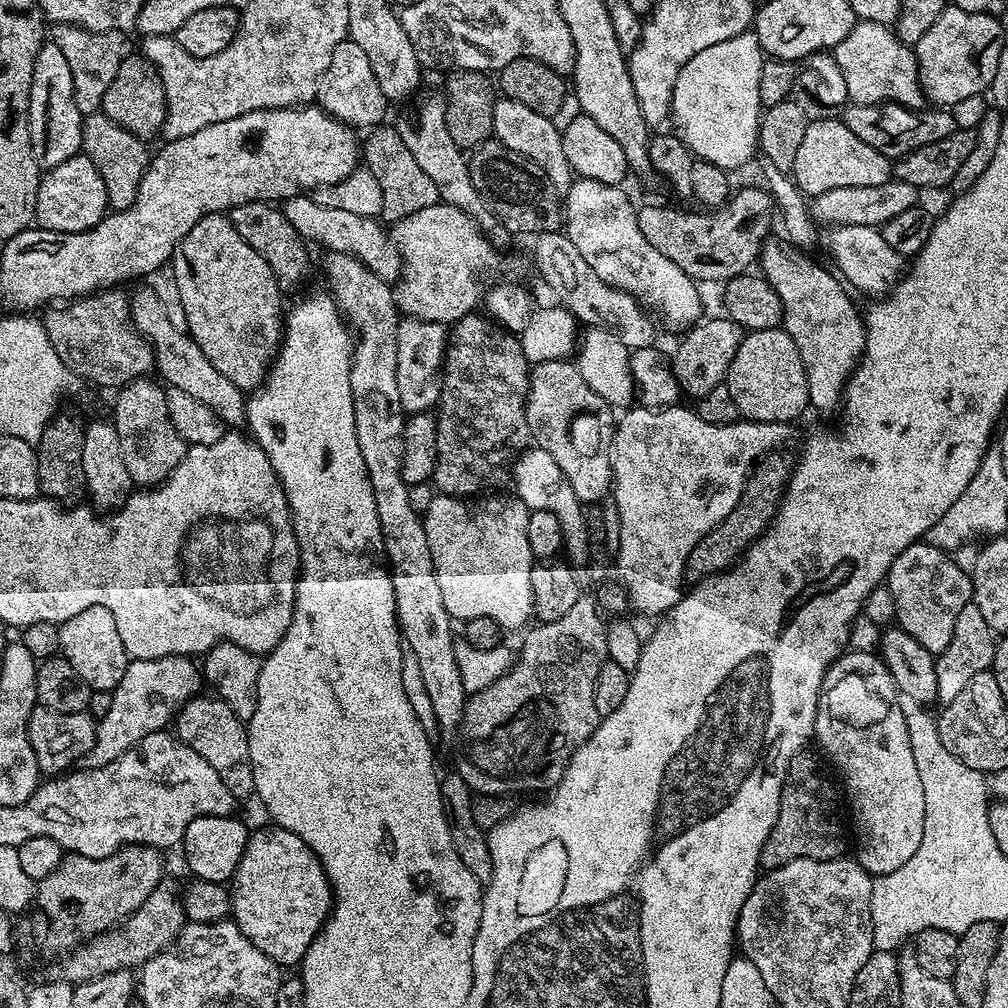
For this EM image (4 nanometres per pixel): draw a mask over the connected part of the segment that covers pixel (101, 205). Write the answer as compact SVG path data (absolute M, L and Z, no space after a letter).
M81 154L66 158L66 162L47 169L41 175L35 218L39 227L51 232L85 232L98 226L98 222L102 222L109 211L106 182L102 182L102 174L94 170L94 162L90 162L88 156Z

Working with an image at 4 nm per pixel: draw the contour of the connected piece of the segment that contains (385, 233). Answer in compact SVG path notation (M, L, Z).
M308 194L283 201L282 211L290 226L294 226L304 241L312 243L313 240L316 244L325 244L325 249L344 252L361 260L370 270L374 270L374 274L378 274L378 278L389 282L399 281L402 271L400 251L392 241L389 229L379 219L353 214L350 210L338 210L334 206L322 206Z

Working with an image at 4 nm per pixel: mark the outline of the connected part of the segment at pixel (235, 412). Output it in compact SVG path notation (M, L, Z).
M140 286L136 293L131 293L130 303L132 323L140 335L151 344L152 352L156 355L155 371L160 372L159 379L168 388L186 390L186 394L190 394L190 398L198 398L202 406L210 406L210 410L214 410L214 414L218 414L218 418L223 420L225 425L243 425L248 414L246 393L234 386L230 378L224 377L222 370L213 366L210 358L202 354L198 342L194 342L185 329L170 326L166 310L162 310L162 302L158 302L158 294L154 294L154 290L147 286Z

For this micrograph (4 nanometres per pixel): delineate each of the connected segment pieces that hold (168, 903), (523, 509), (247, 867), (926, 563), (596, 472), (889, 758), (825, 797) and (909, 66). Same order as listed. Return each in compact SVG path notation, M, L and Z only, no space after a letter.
M171 878L161 880L154 894L150 894L150 898L146 898L146 902L142 902L142 906L134 910L134 914L127 916L122 923L81 944L71 954L49 963L52 965L48 968L47 979L60 980L63 984L73 986L85 984L102 974L117 972L122 968L139 969L159 952L169 951L180 937L186 923L181 892L182 888Z
M437 494L426 513L424 529L434 558L436 581L442 589L442 602L446 602L453 621L494 618L502 630L523 629L534 616L530 590L534 557L530 538L526 538L530 509L515 494L485 504L472 503L476 502Z
M279 826L260 828L249 835L246 850L242 854L242 862L238 862L236 874L230 881L230 895L232 898L231 919L240 927L242 934L250 938L266 958L281 966L299 965L306 950L320 933L329 912L332 910L332 888L328 885L328 876L320 865L320 860L308 849L306 842L298 838L290 830Z
M927 542L911 544L894 558L886 577L886 588L896 603L895 623L910 638L918 638L926 650L939 654L954 638L954 622L962 606L972 603L972 578L951 560L949 553Z
M571 359L558 361L542 361L531 369L528 377L528 401L524 407L528 419L528 431L531 439L562 469L562 474L574 486L574 494L585 505L591 506L595 500L609 495L612 490L612 457L610 445L614 431L614 409L607 404L590 386L586 386L586 378L576 369Z
M845 651L844 655L839 656L824 671L824 681L821 684L818 708L816 710L814 740L815 743L820 743L821 750L832 759L833 766L840 771L840 776L844 779L844 792L848 795L848 804L852 807L852 820L856 823L856 853L854 853L854 859L873 878L890 874L894 870L898 870L898 866L902 866L905 862L910 862L910 857L914 855L914 850L918 850L918 842L922 842L922 830L926 822L926 798L922 794L922 778L918 778L918 766L914 766L914 750L910 750L910 734L906 734L906 722L909 717L900 709L900 703L902 703L902 700L896 691L896 684L892 680L890 670L880 659L879 655L874 652Z
M811 751L799 752L790 758L786 778L780 795L778 818L770 838L762 846L761 869L781 868L786 862L795 860L835 860L843 857L844 828L840 825L840 812L832 797L832 788L820 773L820 764L811 756Z
M861 20L834 49L838 70L846 78L848 98L854 104L899 106L909 110L925 107L926 93L920 82L916 53L904 44L887 24Z

